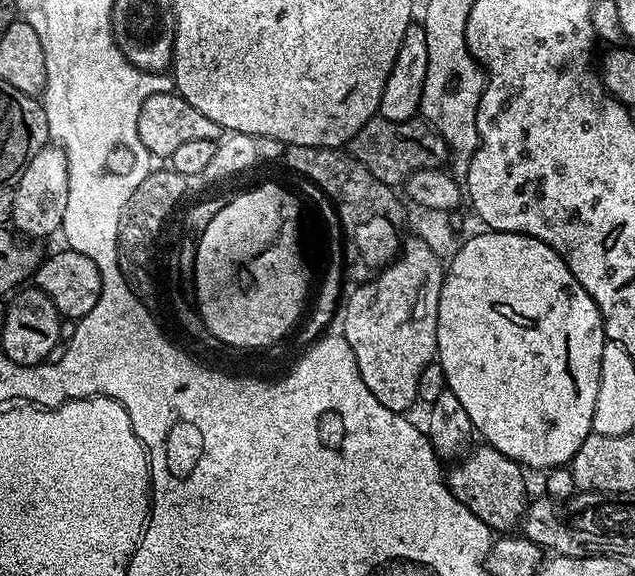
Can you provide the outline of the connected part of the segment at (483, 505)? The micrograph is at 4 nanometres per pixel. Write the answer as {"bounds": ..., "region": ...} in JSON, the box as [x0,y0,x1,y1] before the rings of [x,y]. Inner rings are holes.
{"bounds":[446,444,529,531],"region":[[[480,444],[477,450],[469,449],[456,463],[457,466],[446,474],[449,492],[492,531],[515,531],[521,525],[529,497],[528,486],[524,483],[525,467],[508,461],[487,444]]]}

